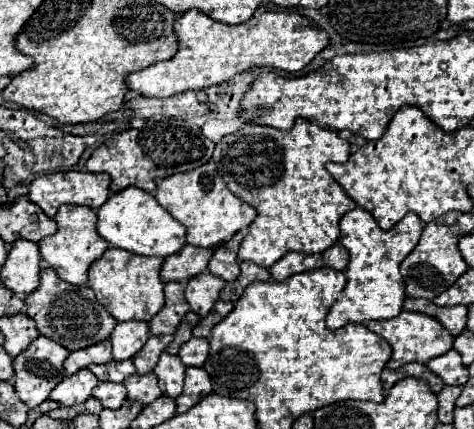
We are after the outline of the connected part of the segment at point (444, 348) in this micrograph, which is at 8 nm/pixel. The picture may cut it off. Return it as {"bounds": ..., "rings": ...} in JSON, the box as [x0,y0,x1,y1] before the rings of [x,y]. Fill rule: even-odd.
{"bounds":[366,311,454,369],"rings":[[[402,311],[394,319],[388,321],[368,321],[366,327],[378,335],[382,335],[392,345],[392,359],[388,361],[388,369],[398,369],[406,363],[428,363],[434,357],[440,357],[442,353],[448,353],[454,345],[454,337],[442,329],[442,325],[424,313],[414,311]]]}

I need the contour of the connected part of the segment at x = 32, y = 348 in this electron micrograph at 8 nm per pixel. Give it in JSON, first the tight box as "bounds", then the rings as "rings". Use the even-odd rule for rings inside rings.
{"bounds":[14,335,70,409],"rings":[[[40,335],[36,341],[32,341],[32,345],[28,345],[28,349],[24,349],[24,353],[20,353],[14,359],[14,389],[16,389],[18,399],[22,403],[26,403],[30,409],[38,407],[42,401],[46,401],[48,393],[64,377],[62,363],[66,361],[68,355],[70,355],[68,349],[64,349],[60,343],[56,343],[48,337]]]}

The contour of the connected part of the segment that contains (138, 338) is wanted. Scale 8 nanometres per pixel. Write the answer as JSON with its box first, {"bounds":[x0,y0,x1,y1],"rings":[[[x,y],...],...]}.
{"bounds":[110,321,150,361],"rings":[[[144,321],[118,323],[110,337],[110,343],[114,349],[114,359],[116,361],[132,359],[144,347],[148,337],[150,337],[150,329],[148,329],[148,323],[144,323]]]}

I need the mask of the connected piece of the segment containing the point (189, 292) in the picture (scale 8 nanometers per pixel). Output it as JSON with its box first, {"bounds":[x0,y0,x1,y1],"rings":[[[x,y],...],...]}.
{"bounds":[186,273,224,317],"rings":[[[200,273],[192,277],[192,281],[186,283],[186,297],[190,303],[190,309],[196,311],[196,315],[206,317],[214,303],[218,301],[218,293],[224,287],[224,279],[212,275],[212,273]]]}

